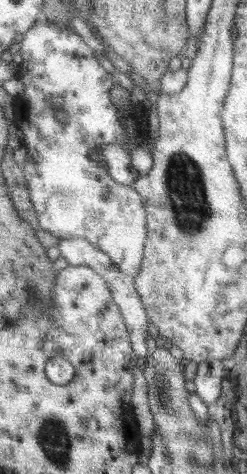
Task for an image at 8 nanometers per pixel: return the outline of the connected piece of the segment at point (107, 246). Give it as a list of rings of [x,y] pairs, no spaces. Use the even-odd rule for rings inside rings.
[[[39,21],[23,34],[20,44],[23,62],[18,78],[24,84],[22,102],[28,104],[24,125],[27,165],[23,176],[27,181],[32,207],[38,216],[39,230],[60,240],[84,238],[96,249],[106,253],[123,274],[133,277],[141,270],[143,250],[147,239],[146,212],[140,194],[132,187],[110,178],[108,171],[91,155],[102,147],[129,141],[122,126],[120,113],[110,99],[115,77],[108,73],[86,42],[71,28],[61,29],[50,22]]]

